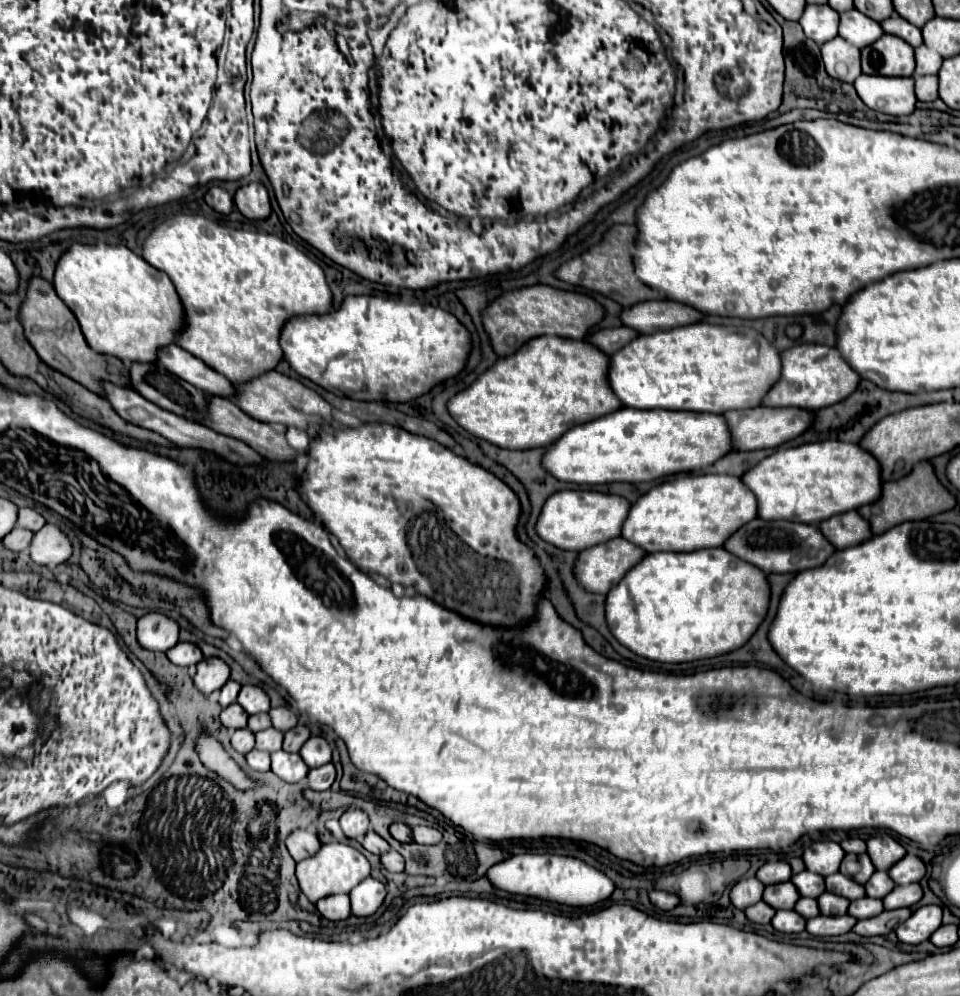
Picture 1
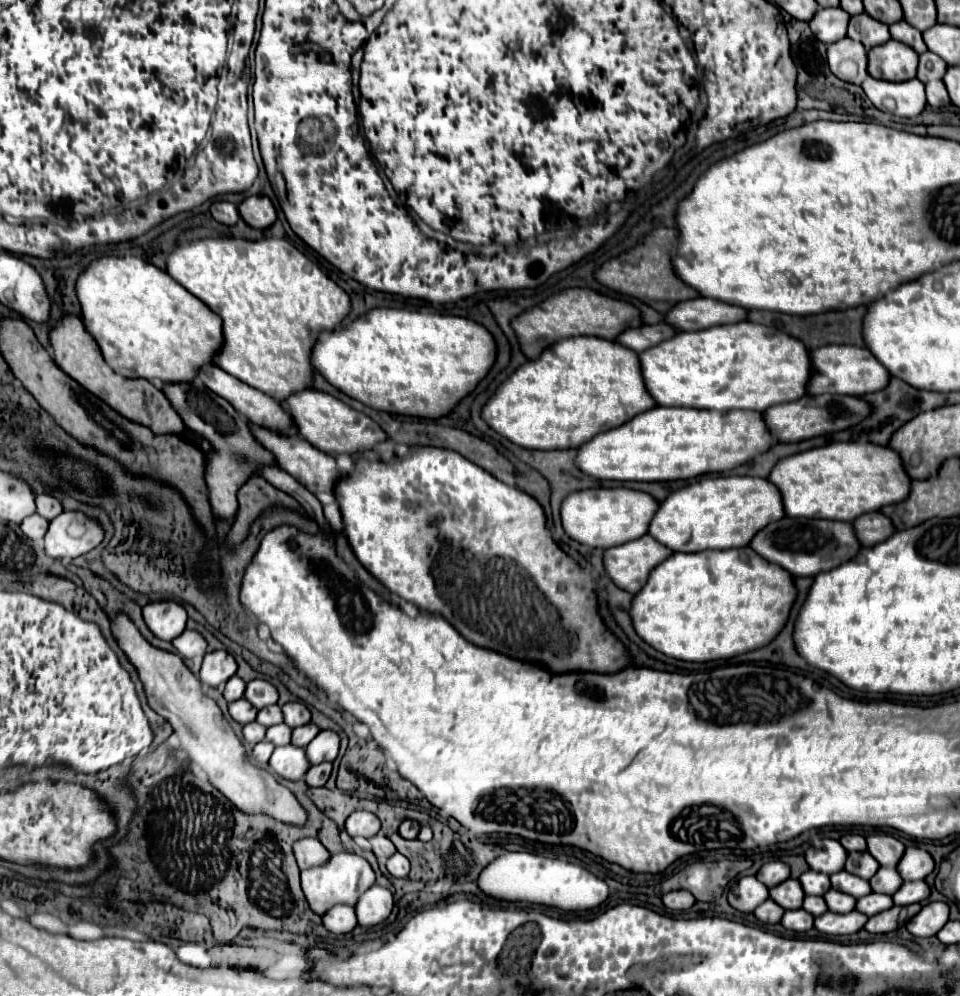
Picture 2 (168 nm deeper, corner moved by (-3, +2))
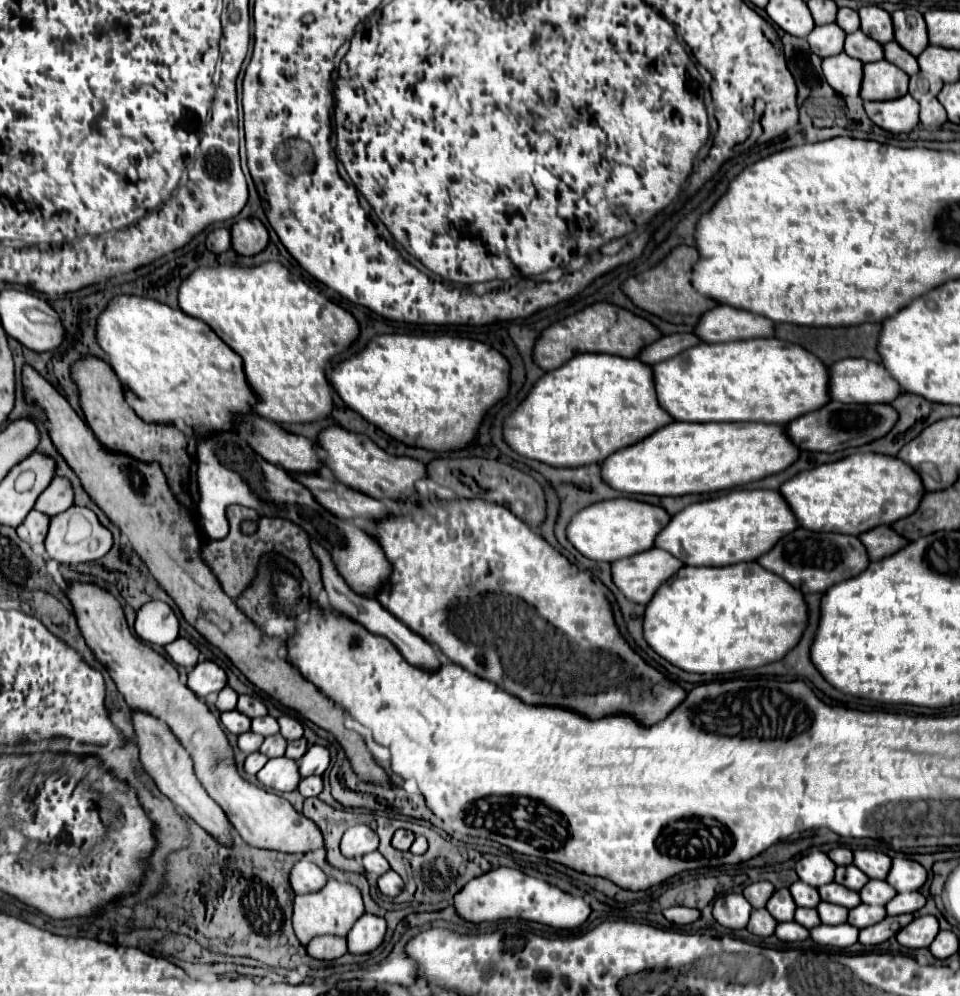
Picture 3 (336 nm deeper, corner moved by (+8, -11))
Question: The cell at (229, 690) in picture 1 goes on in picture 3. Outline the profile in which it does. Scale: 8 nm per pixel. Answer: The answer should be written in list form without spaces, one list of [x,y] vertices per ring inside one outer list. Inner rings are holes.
[[[225,687],[219,691],[219,699],[217,699],[217,709],[219,711],[231,711],[237,705],[237,693],[231,687]]]

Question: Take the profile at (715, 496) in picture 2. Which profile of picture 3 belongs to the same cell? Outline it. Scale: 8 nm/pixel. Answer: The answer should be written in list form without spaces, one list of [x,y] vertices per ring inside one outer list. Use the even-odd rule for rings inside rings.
[[[733,489],[715,499],[691,503],[675,513],[669,525],[655,537],[655,547],[669,551],[683,561],[683,565],[723,567],[739,561],[755,561],[759,553],[767,553],[783,533],[789,533],[795,527],[779,491]]]

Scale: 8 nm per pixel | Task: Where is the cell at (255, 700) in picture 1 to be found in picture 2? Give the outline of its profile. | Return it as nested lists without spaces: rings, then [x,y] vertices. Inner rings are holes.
[[[252,680],[252,682],[246,684],[244,698],[260,710],[260,708],[266,708],[266,706],[276,704],[276,702],[278,702],[278,692],[276,692],[276,688],[274,688],[270,682],[266,682],[266,680]]]

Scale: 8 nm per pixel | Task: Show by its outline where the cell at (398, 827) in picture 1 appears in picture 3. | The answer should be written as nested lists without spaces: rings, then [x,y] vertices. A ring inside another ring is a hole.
[[[399,829],[395,835],[393,835],[393,847],[395,849],[399,849],[399,851],[409,851],[409,847],[411,847],[411,843],[413,843],[413,839],[415,839],[415,835],[411,833],[411,831],[405,831],[405,829]]]

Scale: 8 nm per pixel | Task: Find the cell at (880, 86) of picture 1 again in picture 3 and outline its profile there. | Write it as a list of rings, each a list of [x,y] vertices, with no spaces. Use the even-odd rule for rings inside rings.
[[[911,95],[891,101],[865,101],[867,117],[885,131],[909,133],[919,123],[919,103]]]

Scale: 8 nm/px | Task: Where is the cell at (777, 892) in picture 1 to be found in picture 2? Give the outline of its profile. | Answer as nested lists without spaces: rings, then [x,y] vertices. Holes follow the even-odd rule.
[[[790,878],[790,880],[784,880],[782,884],[770,888],[770,898],[776,904],[780,904],[784,910],[798,910],[798,908],[802,908],[804,890],[798,880]]]

